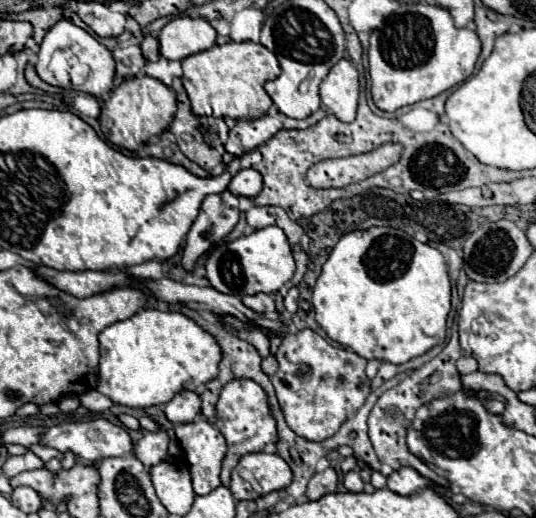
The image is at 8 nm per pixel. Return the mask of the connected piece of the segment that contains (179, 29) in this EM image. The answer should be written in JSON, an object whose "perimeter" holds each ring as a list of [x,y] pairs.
{"perimeter":[[[177,16],[167,22],[159,34],[161,56],[167,60],[183,60],[191,54],[209,50],[217,42],[217,30],[205,18]]]}

